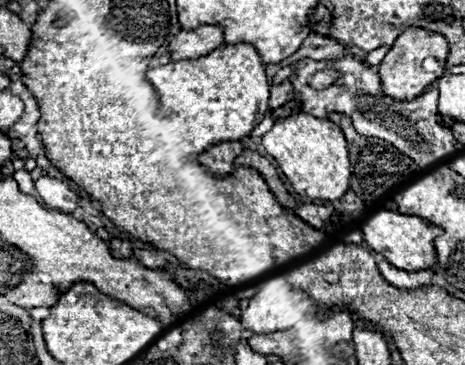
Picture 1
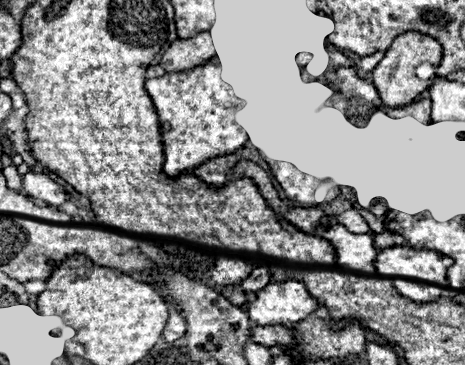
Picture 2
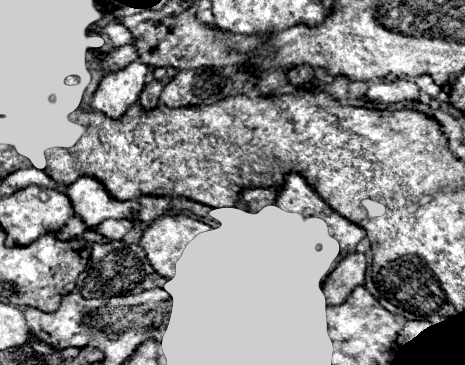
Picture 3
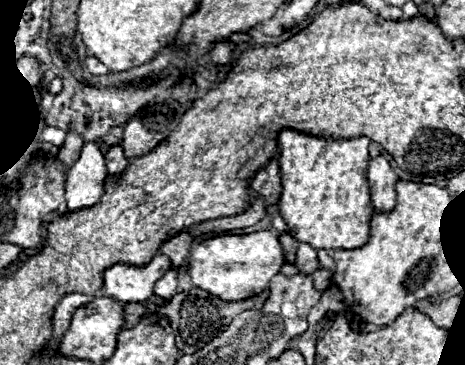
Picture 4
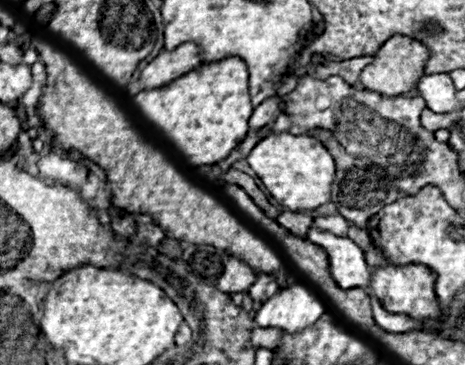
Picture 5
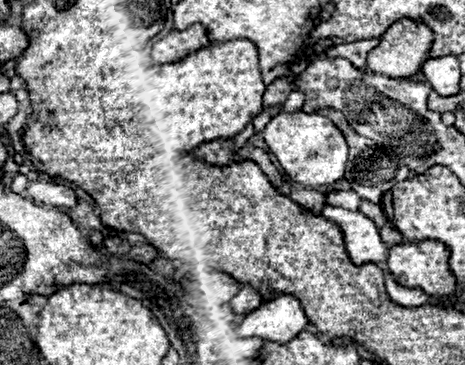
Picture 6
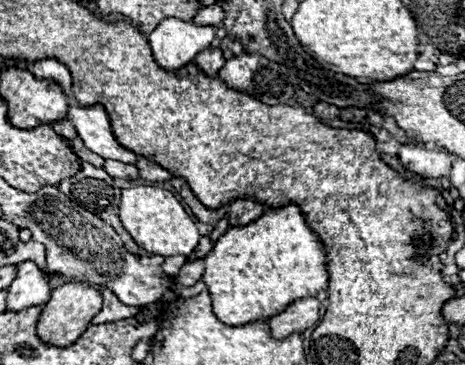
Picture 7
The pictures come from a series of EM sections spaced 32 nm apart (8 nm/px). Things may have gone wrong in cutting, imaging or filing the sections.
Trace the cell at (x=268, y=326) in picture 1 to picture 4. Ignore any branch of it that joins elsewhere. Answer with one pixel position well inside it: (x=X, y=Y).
(x=85, y=183)

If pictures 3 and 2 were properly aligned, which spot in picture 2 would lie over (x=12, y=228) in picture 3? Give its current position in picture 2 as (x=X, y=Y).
(x=439, y=272)

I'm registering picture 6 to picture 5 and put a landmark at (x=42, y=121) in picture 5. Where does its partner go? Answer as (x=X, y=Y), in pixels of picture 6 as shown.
(x=27, y=147)

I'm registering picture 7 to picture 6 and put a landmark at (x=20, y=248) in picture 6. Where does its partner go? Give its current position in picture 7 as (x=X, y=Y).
(x=450, y=107)

